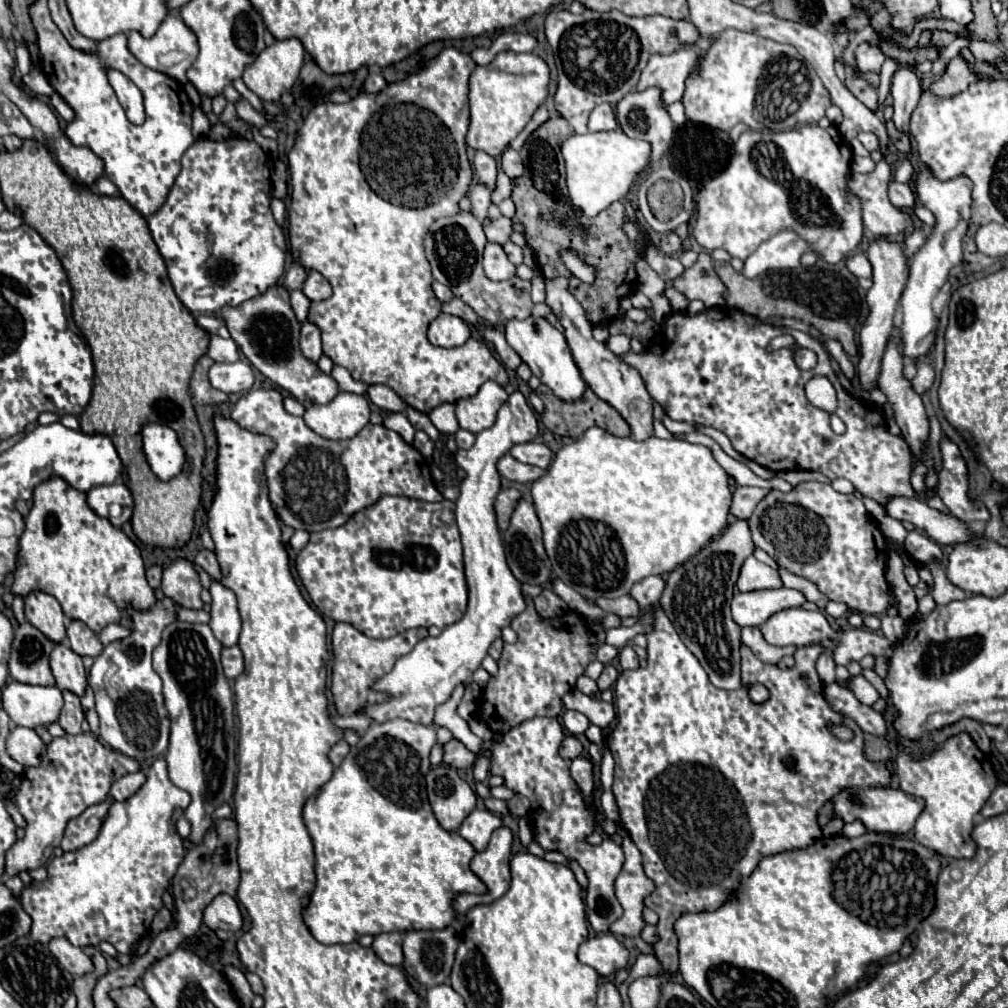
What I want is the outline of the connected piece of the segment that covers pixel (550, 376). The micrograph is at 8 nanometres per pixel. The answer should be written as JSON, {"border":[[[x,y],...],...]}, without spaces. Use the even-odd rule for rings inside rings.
{"border":[[[527,317],[523,321],[509,321],[505,325],[505,337],[507,343],[517,351],[517,355],[523,359],[523,363],[529,365],[535,377],[541,379],[543,385],[547,385],[559,399],[563,401],[583,401],[587,383],[581,377],[581,369],[577,369],[577,363],[573,361],[569,343],[565,341],[565,335],[557,331],[545,317]]]}

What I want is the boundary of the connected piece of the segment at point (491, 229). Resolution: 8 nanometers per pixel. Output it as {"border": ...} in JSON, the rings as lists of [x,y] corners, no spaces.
{"border":[[[499,217],[499,219],[491,221],[489,225],[485,225],[485,235],[493,243],[503,245],[505,241],[509,241],[509,233],[511,233],[511,219],[507,219],[507,217]]]}

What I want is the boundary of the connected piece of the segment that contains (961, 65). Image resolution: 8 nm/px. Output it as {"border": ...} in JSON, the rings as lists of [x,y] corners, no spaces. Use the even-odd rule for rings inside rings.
{"border":[[[957,55],[949,61],[941,79],[937,79],[929,85],[929,91],[941,99],[949,99],[949,97],[955,97],[957,93],[965,91],[973,81],[979,81],[975,69],[963,55]]]}

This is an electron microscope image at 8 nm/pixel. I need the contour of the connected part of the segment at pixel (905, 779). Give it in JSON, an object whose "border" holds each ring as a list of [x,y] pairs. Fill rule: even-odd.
{"border":[[[967,731],[949,737],[937,751],[927,757],[911,757],[905,749],[897,747],[897,775],[899,785],[905,793],[921,797],[925,809],[915,823],[915,839],[941,853],[955,859],[969,859],[975,853],[975,843],[971,841],[973,819],[989,799],[991,791],[997,787],[997,779],[987,755],[975,745]]]}

